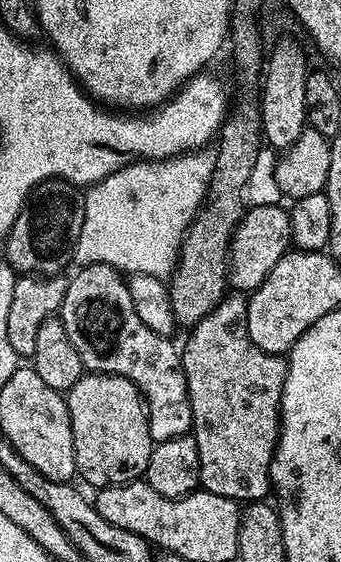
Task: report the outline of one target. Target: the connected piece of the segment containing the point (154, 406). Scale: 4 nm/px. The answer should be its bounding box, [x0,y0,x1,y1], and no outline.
[60,263,194,443]

